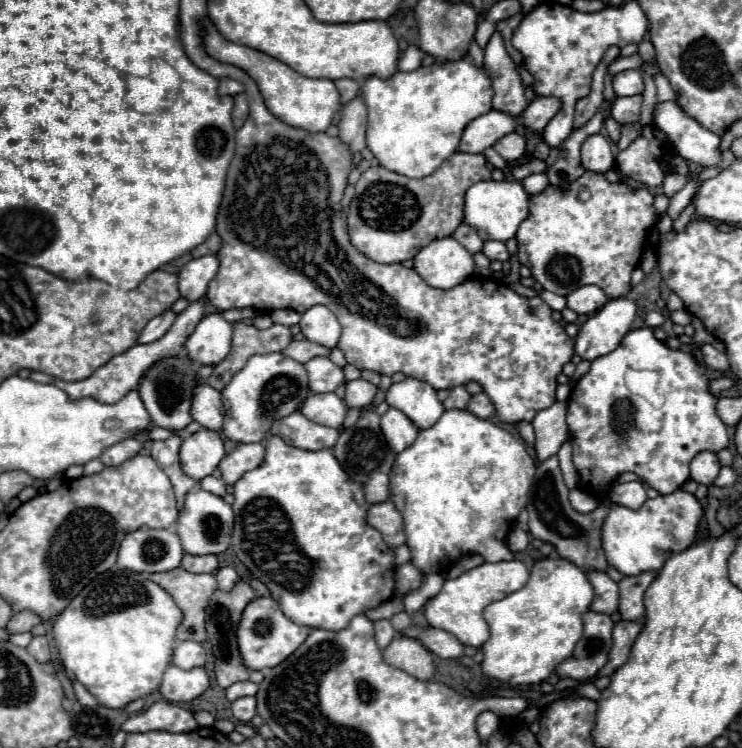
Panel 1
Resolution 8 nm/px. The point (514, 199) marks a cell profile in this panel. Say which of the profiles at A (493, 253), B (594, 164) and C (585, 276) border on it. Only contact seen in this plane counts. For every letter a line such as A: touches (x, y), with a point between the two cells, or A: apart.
A: touches (495, 239)
B: apart
C: touches (525, 217)

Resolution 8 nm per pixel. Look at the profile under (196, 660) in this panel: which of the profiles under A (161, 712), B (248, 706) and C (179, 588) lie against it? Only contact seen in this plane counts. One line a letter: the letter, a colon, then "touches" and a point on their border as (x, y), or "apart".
A: apart
B: apart
C: touches (192, 641)

